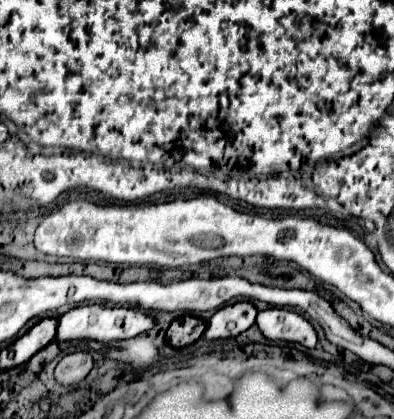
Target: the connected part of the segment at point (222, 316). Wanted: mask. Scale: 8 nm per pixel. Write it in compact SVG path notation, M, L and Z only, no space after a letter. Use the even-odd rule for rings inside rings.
M235 302L219 308L213 318L209 320L205 338L231 338L241 332L245 332L249 326L253 326L257 316L257 308L251 302Z

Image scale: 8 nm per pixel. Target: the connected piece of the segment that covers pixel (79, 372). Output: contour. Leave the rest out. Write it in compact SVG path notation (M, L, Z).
M73 352L59 360L55 378L63 386L77 386L93 368L93 358L87 352Z

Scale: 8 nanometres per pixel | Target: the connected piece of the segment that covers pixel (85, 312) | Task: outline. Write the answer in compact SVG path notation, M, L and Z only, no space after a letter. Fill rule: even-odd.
M83 304L77 308L71 308L67 314L59 318L57 328L57 340L99 340L99 342L113 342L113 340L127 340L133 336L139 336L155 326L155 318L151 314L145 314L135 308L107 308L101 304Z

